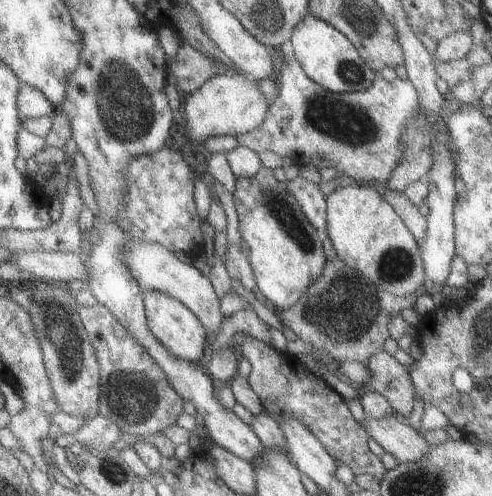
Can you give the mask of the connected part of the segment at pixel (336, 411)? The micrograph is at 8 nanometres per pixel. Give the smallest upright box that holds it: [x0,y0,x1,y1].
[239,334,386,480]

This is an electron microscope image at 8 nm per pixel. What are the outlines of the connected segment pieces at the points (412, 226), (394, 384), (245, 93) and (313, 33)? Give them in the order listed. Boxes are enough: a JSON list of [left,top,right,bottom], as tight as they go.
[[381,190,426,241],[361,349,414,418],[183,73,267,142],[288,12,375,93]]

